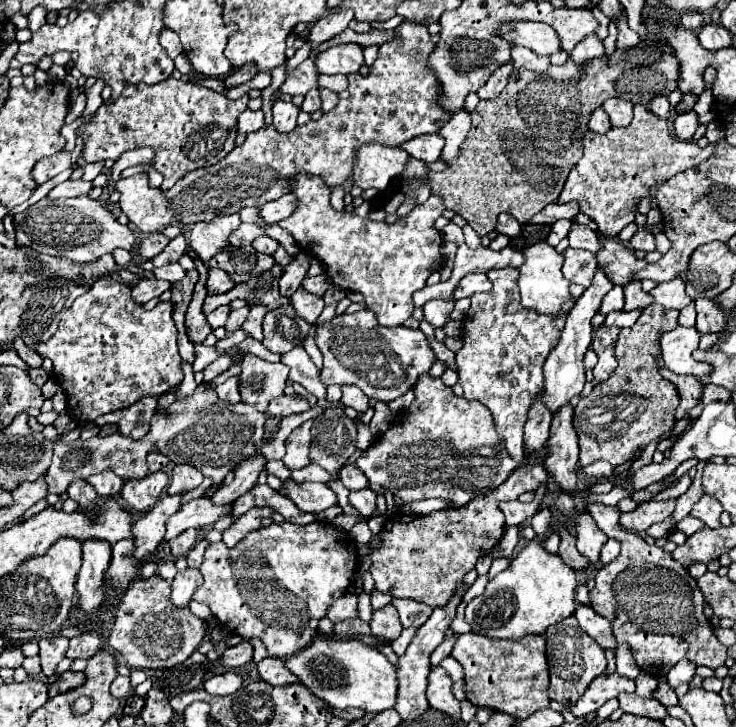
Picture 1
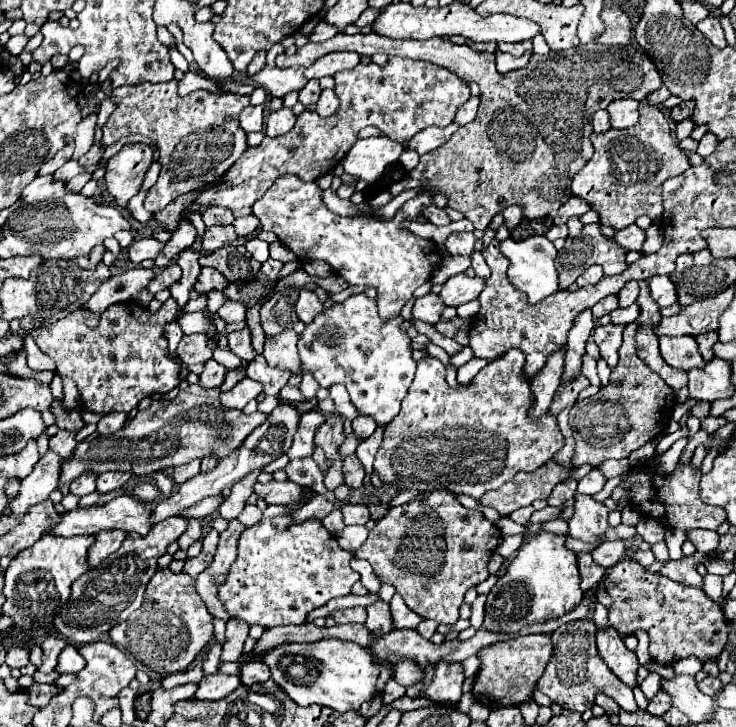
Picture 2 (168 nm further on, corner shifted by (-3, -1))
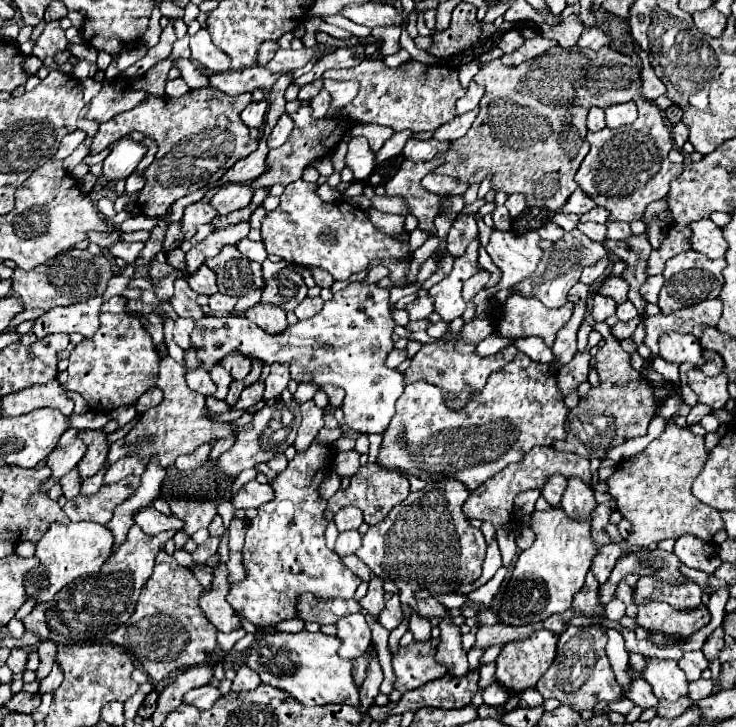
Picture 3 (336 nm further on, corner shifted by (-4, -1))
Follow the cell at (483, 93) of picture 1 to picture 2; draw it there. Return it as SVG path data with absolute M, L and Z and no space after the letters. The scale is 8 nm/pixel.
M496 51L496 65L498 65L498 71L500 71L500 73L508 73L508 71L520 69L520 67L524 67L528 61L530 61L530 53L524 53L524 55L520 55L520 57L514 57L514 55Z

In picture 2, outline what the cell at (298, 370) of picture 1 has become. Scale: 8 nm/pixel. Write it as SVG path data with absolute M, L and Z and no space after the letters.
M284 329L282 333L274 335L274 337L266 337L266 345L264 345L264 357L266 361L270 361L270 365L280 367L280 369L288 369L292 373L298 373L298 349L296 349L296 331L294 329Z

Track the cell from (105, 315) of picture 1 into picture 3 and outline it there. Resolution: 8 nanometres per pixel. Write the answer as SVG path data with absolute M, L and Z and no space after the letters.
M101 313L99 321L99 331L71 351L69 381L65 387L81 393L91 411L113 411L123 405L135 405L145 391L157 387L161 357L139 315Z

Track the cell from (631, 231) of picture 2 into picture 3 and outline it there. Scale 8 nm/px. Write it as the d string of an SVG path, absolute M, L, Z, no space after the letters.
M607 223L607 239L629 239L631 237L631 227L627 223Z

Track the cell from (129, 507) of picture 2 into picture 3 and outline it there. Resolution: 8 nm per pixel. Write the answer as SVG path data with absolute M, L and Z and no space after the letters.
M147 505L145 509L139 509L139 513L135 513L135 523L147 535L157 535L157 533L167 531L167 529L181 531L181 527L183 527L183 523L175 515L173 517L165 517L153 505Z

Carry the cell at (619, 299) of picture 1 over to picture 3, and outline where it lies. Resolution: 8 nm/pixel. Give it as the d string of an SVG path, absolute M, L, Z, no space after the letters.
M595 295L593 297L593 319L595 321L605 321L607 317L611 317L615 313L615 301L611 301L611 297L603 297L603 295Z

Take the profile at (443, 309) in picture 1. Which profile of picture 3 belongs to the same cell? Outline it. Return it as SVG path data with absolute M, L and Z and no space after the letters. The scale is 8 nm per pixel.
M427 295L427 297L419 297L419 299L415 299L415 301L411 303L411 307L407 305L405 309L409 311L409 319L411 319L411 321L427 319L427 317L435 311L433 301L431 301L431 297L429 297L429 295Z

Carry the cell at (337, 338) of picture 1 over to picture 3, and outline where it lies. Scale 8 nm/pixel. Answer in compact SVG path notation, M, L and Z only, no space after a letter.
M357 281L347 285L345 289L337 291L331 301L325 303L325 307L311 319L297 321L295 325L287 327L279 335L269 335L261 331L253 321L247 317L203 317L195 321L195 329L191 333L193 345L199 349L199 359L203 361L203 369L211 371L213 363L221 361L231 351L243 351L247 357L259 357L265 365L271 365L275 361L279 363L291 363L291 377L297 383L315 383L315 385L337 385L345 389L345 401L343 401L343 413L345 413L345 425L357 433L383 433L389 425L389 421L395 415L395 401L403 395L405 389L405 377L399 369L389 369L385 365L389 351L395 347L391 335L395 329L395 321L389 313L389 291L373 285L365 285L365 281Z

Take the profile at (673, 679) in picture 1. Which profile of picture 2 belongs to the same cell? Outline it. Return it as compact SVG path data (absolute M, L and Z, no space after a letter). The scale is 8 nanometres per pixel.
M686 657L686 659L678 659L672 663L674 671L680 675L696 675L700 669L702 669L702 661L698 657Z

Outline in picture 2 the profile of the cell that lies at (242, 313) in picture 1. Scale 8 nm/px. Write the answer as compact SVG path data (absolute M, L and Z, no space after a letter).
M228 299L228 301L218 309L218 315L220 315L228 325L232 325L232 323L236 323L236 321L244 321L246 305Z

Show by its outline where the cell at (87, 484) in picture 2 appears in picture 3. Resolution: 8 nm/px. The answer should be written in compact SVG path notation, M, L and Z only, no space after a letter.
M81 429L79 431L79 439L83 439L83 443L87 445L87 453L83 455L83 459L79 461L77 469L81 475L81 481L85 481L87 477L93 477L95 473L101 471L105 457L107 457L107 439L103 431L91 431L91 429Z

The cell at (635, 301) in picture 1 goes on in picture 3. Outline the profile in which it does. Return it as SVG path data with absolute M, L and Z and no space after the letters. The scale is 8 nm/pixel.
M611 277L603 283L603 287L599 289L601 295L615 299L615 303L627 301L627 281L623 281L623 277Z

